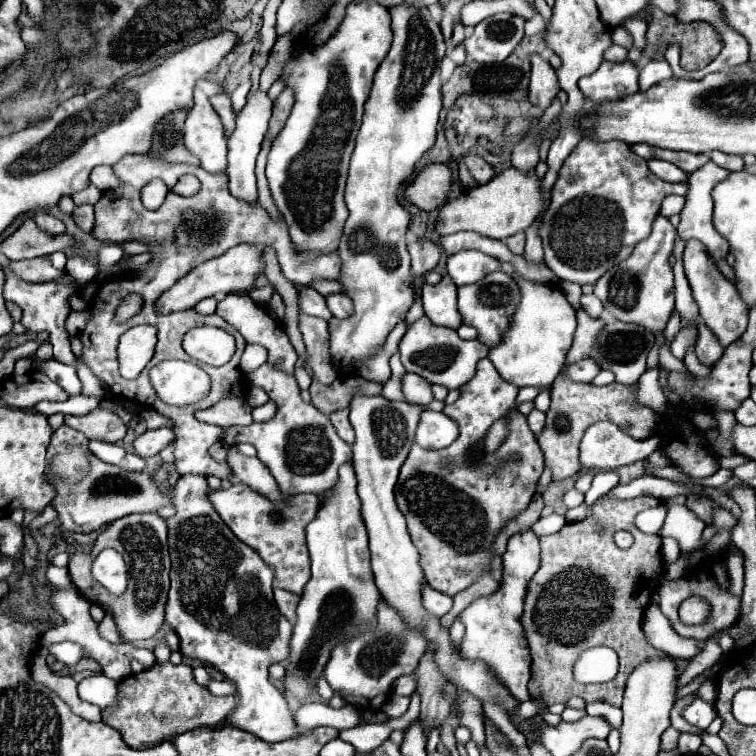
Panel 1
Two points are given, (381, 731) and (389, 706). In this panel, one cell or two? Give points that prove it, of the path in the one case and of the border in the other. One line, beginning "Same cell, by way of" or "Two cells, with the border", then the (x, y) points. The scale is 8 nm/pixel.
Two cells, with the border (389, 718), (398, 718), (404, 715), (404, 713), (406, 713), (406, 711), (409, 709), (411, 703), (410, 697)

